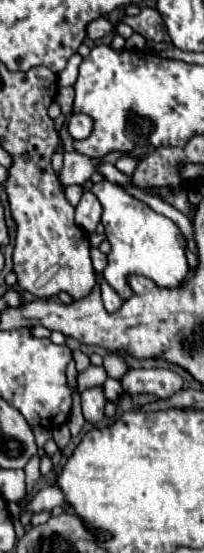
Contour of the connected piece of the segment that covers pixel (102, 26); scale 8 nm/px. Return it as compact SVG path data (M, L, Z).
M96 19L88 25L88 37L90 39L100 39L104 35L110 35L116 31L116 25L112 25L108 19Z

